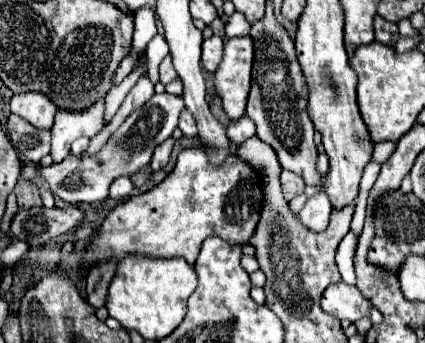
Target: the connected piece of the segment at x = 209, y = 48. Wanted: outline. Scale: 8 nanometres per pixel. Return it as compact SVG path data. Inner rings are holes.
M212 36L204 40L202 44L202 64L208 72L214 72L222 60L222 50L224 50L224 40L220 36Z

